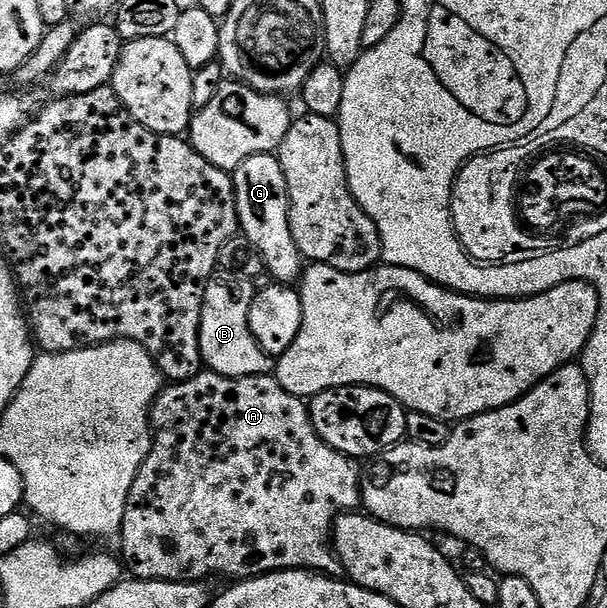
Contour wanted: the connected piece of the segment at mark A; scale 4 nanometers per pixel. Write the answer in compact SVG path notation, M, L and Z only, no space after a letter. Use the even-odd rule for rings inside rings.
M200 372L197 377L190 378L184 382L164 385L163 389L155 397L155 405L151 408L151 429L153 431L151 451L145 460L145 464L141 464L141 468L137 472L137 480L133 480L133 488L129 492L129 500L125 508L125 520L123 521L123 533L121 535L121 543L123 542L123 562L127 565L128 571L126 573L130 577L139 578L142 582L202 582L204 580L212 580L211 578L231 578L227 580L260 578L263 574L276 574L279 570L309 570L312 574L323 574L327 578L337 578L340 580L347 578L345 568L341 564L341 560L337 556L333 545L333 531L335 529L335 520L339 515L355 512L360 509L363 496L363 476L360 463L356 459L350 458L347 454L342 454L333 448L329 448L329 444L325 444L325 440L321 440L321 436L317 436L308 403L302 398L285 392L285 388L281 388L281 384L274 376L259 374L256 378L226 378L220 374Z

